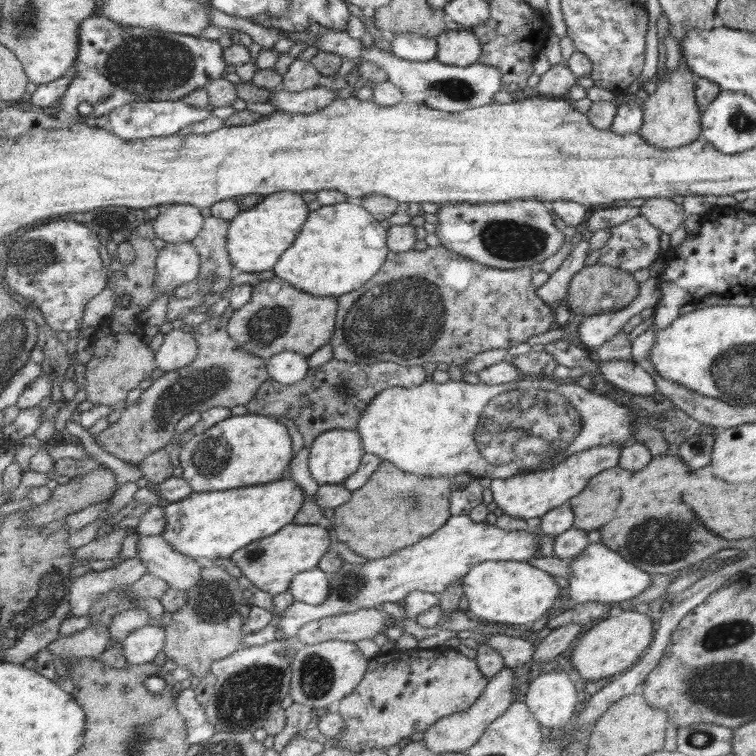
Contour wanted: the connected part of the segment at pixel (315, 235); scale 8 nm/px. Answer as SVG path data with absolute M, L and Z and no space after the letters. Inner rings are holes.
M349 200L332 206L322 205L320 209L311 212L299 241L283 255L276 265L276 276L288 280L296 285L296 288L303 289L304 292L312 293L314 296L341 297L362 288L382 270L391 251L388 242L388 225L378 220L359 201Z

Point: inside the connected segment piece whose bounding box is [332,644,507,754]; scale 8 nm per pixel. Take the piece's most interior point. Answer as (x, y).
(402, 694)

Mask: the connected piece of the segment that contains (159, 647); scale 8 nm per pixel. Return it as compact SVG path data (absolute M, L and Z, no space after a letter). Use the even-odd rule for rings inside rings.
M144 626L132 632L124 643L125 657L134 665L152 663L167 646L167 630L159 626Z

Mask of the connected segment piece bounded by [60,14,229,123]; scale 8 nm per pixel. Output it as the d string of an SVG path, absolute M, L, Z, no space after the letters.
M95 14L81 26L81 47L79 60L73 69L74 79L64 99L61 110L66 111L80 122L80 106L89 102L94 107L93 116L106 116L128 104L150 101L182 101L192 96L200 88L207 88L211 80L218 80L228 73L225 49L216 40L192 35L184 35L163 30L128 26L112 20L105 14Z

